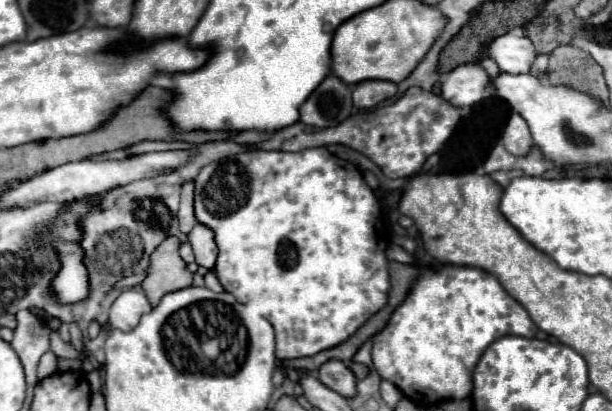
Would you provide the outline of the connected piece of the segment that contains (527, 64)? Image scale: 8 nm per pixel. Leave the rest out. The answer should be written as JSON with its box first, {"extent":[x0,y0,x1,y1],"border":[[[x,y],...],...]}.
{"extent":[487,32,537,74],"border":[[[509,32],[495,38],[487,46],[487,56],[493,58],[501,72],[507,74],[525,74],[531,70],[531,64],[537,58],[533,42],[521,32]]]}

